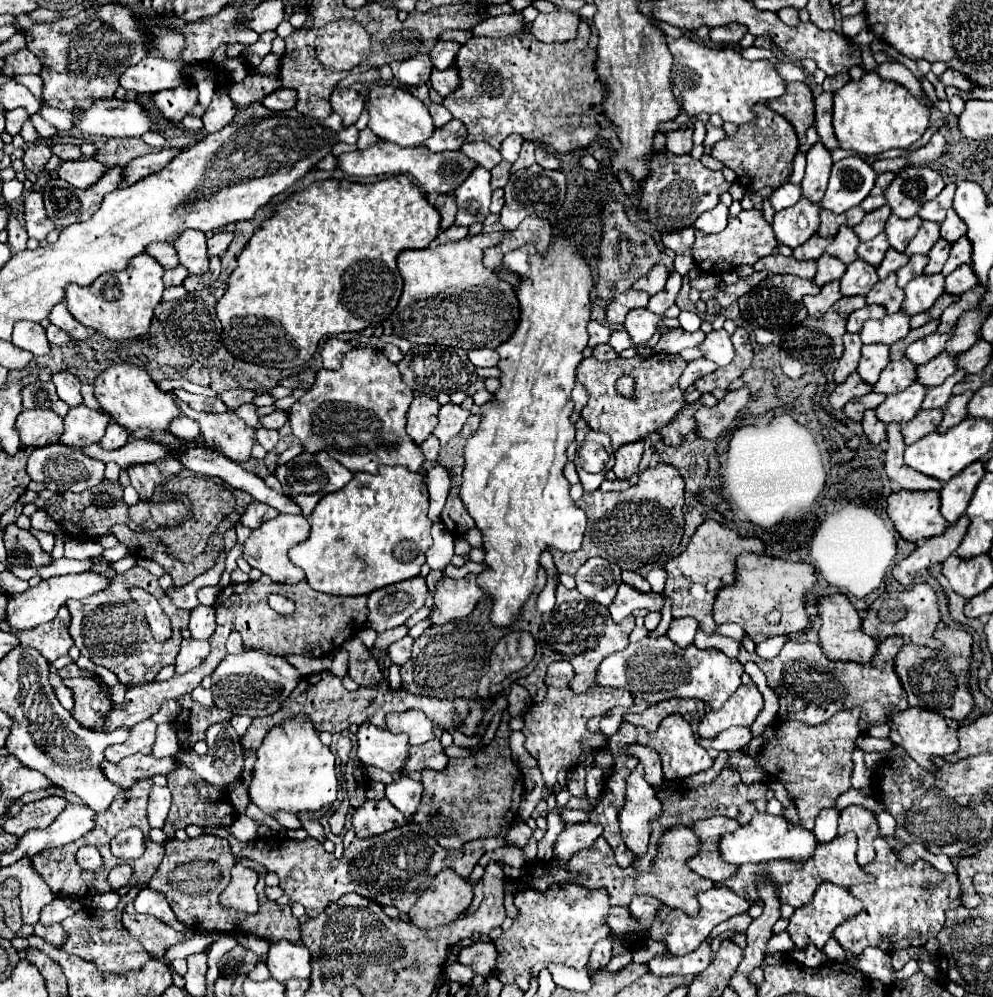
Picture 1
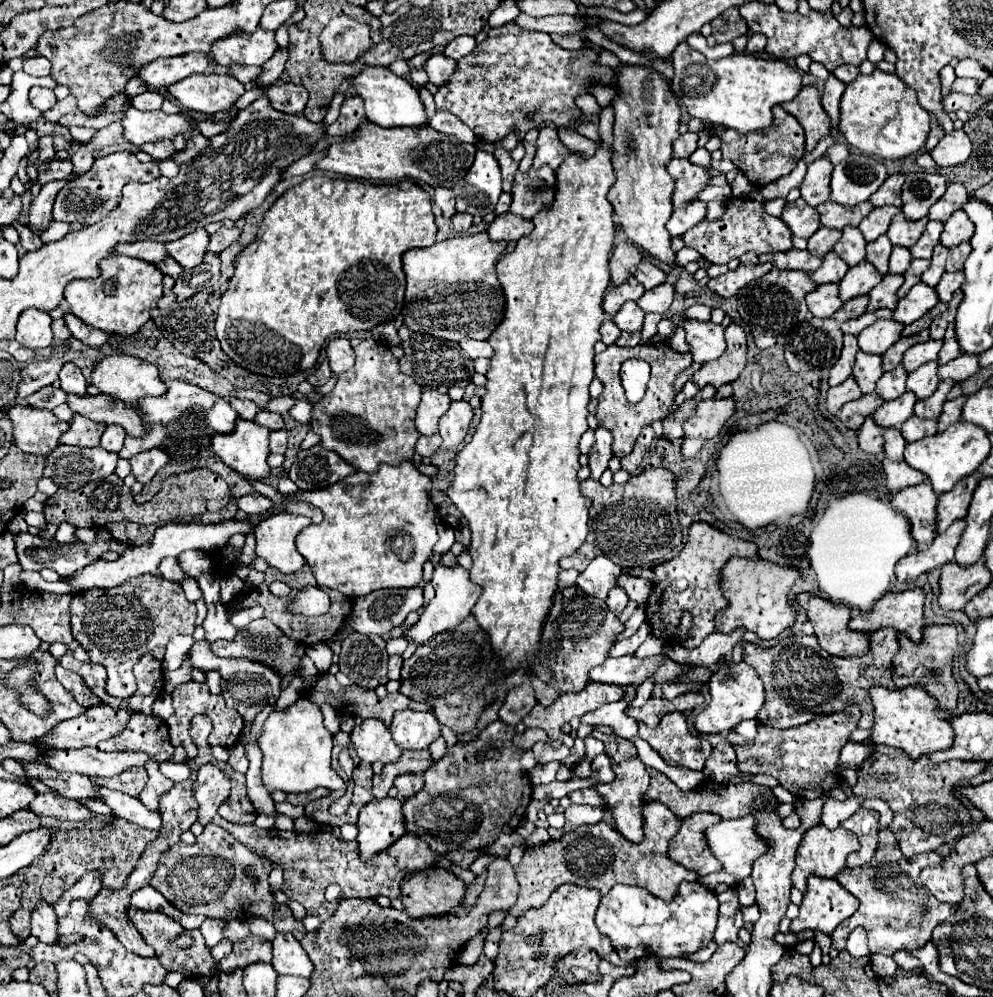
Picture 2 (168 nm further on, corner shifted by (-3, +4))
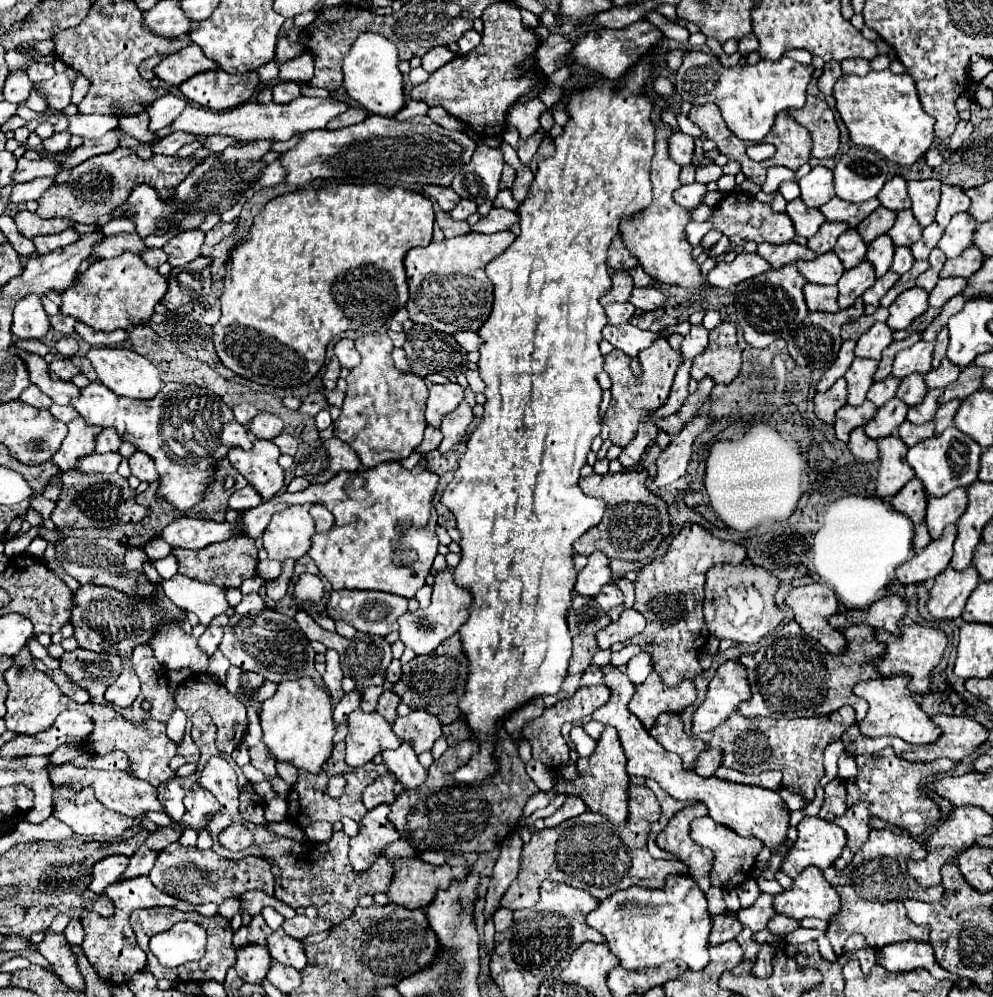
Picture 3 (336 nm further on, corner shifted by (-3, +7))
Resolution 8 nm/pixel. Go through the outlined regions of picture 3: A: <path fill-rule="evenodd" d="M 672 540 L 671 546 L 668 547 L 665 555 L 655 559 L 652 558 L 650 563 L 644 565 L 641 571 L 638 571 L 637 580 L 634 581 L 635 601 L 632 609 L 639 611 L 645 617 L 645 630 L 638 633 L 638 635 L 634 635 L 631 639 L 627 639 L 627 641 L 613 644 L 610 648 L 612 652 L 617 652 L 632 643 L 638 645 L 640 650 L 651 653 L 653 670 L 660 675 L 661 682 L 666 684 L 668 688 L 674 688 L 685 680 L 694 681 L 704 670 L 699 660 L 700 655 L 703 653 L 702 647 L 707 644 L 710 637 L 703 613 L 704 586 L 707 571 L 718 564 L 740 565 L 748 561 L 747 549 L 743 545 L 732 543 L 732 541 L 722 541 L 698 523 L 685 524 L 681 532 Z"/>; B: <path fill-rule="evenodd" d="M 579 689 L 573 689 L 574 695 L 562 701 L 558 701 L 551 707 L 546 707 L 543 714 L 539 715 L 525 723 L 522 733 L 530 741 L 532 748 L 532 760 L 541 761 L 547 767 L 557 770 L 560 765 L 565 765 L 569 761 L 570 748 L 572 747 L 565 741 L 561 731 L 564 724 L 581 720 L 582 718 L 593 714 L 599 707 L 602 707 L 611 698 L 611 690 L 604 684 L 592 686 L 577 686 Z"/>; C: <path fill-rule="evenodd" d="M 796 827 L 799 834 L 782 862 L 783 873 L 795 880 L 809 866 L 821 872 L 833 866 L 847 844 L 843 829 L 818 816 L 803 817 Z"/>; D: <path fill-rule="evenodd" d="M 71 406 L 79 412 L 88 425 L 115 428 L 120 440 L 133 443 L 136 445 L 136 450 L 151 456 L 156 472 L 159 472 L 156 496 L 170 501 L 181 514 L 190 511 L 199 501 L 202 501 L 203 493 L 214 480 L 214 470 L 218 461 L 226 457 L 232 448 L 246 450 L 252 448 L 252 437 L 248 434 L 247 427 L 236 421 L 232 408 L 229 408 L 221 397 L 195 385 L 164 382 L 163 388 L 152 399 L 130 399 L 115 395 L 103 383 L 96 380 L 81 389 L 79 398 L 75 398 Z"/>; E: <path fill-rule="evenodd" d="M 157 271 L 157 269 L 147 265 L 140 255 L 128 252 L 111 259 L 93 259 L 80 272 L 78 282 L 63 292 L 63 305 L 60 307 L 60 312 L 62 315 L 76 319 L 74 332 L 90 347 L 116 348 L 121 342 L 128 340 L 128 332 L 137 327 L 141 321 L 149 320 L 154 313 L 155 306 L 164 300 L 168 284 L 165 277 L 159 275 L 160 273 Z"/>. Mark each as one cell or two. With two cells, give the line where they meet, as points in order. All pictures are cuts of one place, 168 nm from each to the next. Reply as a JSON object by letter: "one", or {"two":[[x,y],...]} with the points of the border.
{"A":"one","B":"one","C":"one","D":"one","E":{"two":[[76,321],[79,320],[98,330],[112,331],[116,328],[123,328],[128,331]]}}

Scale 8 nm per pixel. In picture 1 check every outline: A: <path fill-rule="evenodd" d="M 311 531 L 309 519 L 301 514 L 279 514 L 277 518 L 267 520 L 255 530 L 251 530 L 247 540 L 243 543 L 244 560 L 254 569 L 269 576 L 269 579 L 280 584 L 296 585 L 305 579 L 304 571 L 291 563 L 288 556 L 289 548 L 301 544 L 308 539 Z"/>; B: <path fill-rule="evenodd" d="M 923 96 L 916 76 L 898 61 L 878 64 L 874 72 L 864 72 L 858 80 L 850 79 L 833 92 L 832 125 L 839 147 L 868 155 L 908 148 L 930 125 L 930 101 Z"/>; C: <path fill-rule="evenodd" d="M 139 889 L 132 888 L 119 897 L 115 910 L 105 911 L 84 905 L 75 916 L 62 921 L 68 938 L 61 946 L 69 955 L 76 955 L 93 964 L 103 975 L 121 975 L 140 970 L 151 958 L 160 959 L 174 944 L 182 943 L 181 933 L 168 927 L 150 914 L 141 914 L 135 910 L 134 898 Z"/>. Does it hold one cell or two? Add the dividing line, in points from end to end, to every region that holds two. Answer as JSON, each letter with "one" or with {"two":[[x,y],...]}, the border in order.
{"A":"one","B":{"two":[[873,72],[883,78],[898,81],[928,106]]},"C":{"two":[[132,903],[130,902],[123,909],[121,923],[151,957]]}}

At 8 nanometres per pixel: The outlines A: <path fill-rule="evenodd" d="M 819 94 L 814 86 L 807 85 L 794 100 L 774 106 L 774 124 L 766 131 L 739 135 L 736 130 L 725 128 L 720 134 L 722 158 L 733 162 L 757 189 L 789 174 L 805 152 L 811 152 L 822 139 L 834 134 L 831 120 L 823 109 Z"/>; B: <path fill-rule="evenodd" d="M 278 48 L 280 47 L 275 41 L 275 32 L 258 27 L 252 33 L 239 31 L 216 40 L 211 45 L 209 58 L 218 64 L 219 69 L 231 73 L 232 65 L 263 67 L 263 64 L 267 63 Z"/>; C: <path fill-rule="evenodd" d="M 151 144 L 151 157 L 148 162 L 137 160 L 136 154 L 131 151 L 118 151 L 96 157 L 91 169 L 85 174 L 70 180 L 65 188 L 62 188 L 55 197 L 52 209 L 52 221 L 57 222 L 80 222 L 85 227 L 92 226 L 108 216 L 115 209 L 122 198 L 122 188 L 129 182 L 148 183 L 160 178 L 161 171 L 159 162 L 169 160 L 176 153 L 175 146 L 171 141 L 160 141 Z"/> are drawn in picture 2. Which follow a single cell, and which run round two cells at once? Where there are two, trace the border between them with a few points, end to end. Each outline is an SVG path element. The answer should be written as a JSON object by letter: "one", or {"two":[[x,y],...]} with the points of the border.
{"A":{"two":[[780,106],[803,129],[806,151]]},"B":"one","C":"one"}

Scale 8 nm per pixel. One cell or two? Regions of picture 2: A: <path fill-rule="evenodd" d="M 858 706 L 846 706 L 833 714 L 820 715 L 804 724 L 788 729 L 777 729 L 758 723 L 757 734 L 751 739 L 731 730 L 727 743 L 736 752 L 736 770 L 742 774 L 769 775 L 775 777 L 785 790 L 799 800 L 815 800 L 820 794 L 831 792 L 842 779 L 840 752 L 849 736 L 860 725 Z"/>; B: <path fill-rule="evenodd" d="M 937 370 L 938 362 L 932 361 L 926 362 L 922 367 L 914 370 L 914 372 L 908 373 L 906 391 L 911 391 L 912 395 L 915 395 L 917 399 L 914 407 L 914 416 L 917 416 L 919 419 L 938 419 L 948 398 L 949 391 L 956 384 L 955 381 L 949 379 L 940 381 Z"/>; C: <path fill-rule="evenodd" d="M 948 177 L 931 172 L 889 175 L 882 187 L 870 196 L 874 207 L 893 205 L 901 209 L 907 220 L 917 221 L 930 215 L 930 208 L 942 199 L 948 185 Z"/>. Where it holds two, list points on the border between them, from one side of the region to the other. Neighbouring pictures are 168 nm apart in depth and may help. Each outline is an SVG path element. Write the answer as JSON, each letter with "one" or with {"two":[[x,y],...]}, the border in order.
{"A":"one","B":{"two":[[940,381],[930,395],[926,398],[917,399]]},"C":{"two":[[906,175],[901,186],[901,209]]}}

